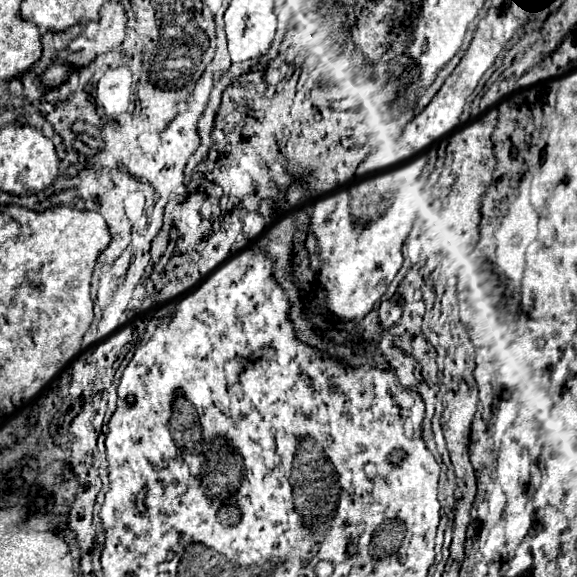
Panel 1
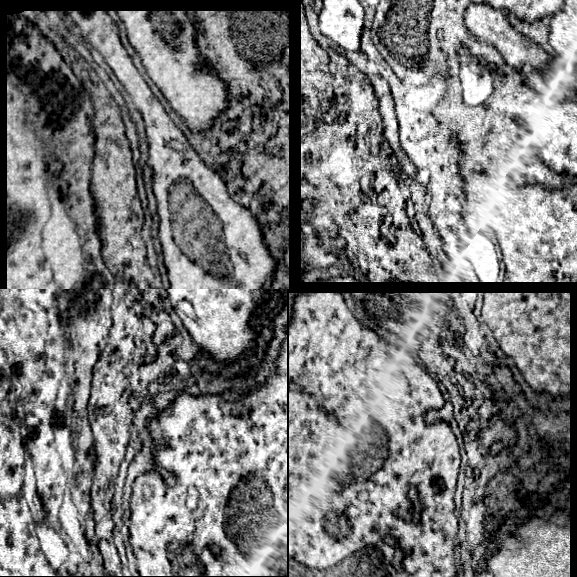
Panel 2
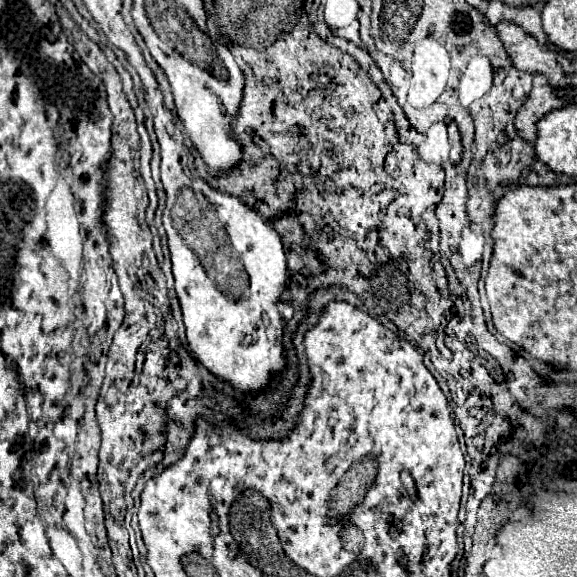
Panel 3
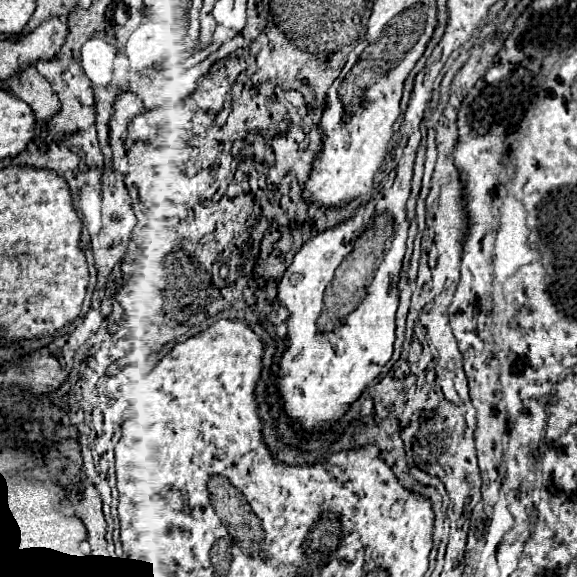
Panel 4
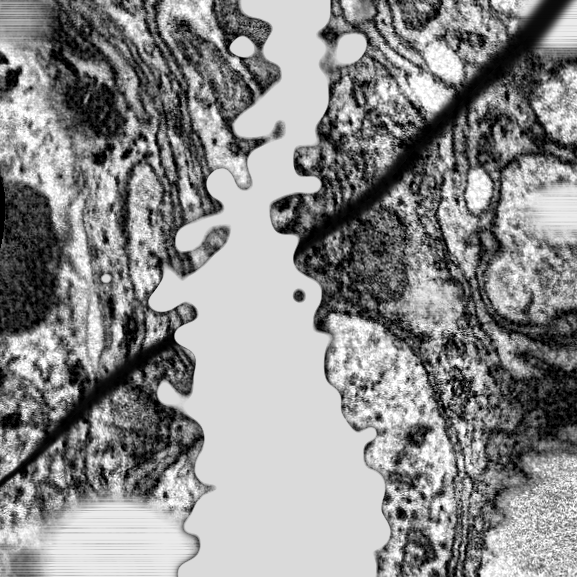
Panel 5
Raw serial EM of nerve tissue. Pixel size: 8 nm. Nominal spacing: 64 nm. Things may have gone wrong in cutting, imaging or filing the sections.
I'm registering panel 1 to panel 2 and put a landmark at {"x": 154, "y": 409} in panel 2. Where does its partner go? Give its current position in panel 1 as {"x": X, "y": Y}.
{"x": 409, "y": 392}

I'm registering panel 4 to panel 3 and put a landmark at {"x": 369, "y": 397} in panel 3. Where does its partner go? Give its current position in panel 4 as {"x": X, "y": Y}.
{"x": 207, "y": 406}

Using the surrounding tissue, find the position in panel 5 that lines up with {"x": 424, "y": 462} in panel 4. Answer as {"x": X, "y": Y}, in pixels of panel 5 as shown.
{"x": 142, "y": 441}

